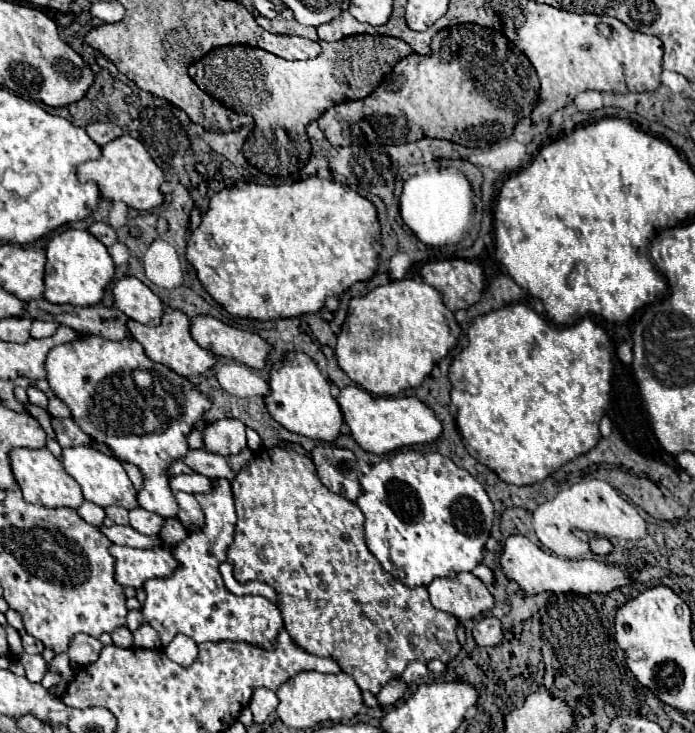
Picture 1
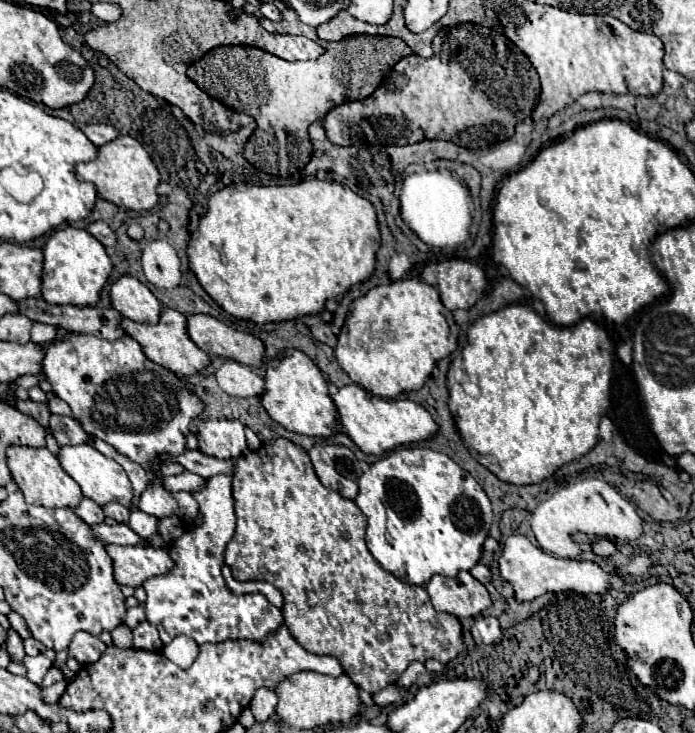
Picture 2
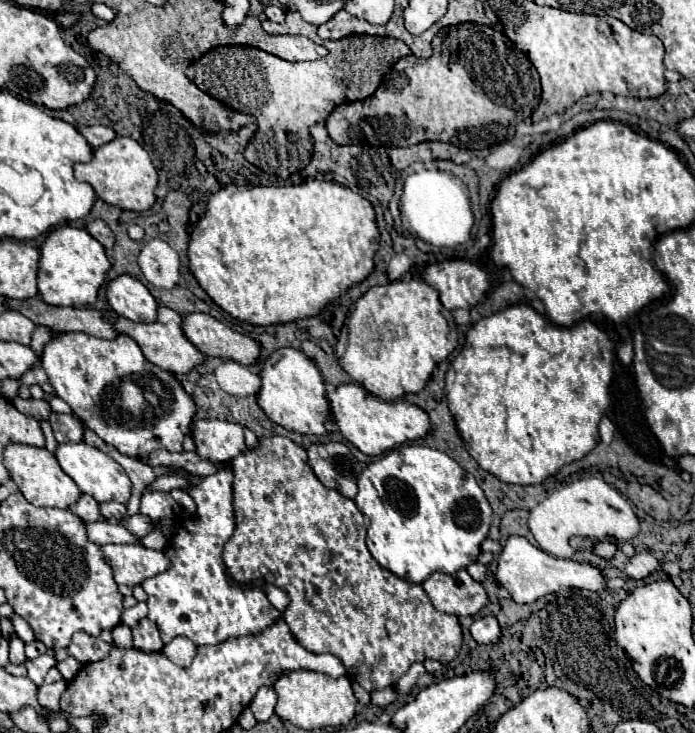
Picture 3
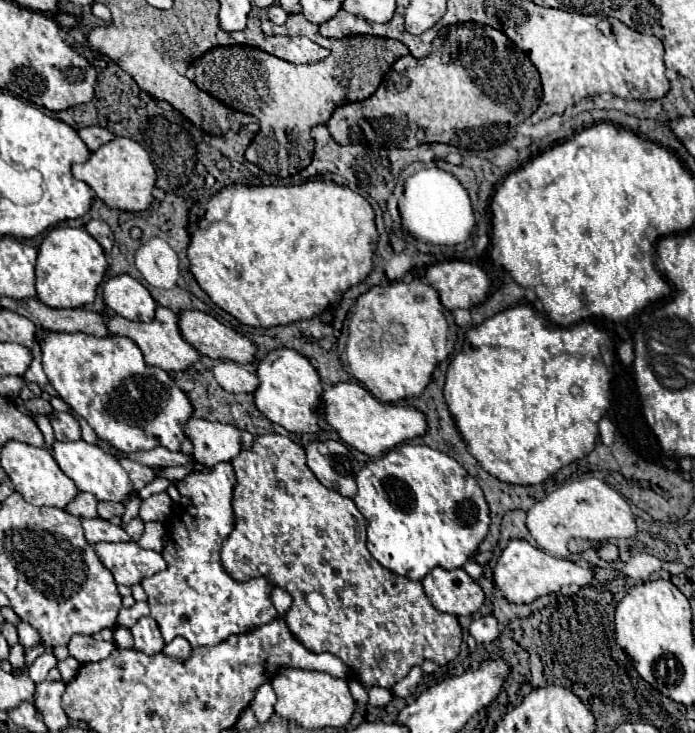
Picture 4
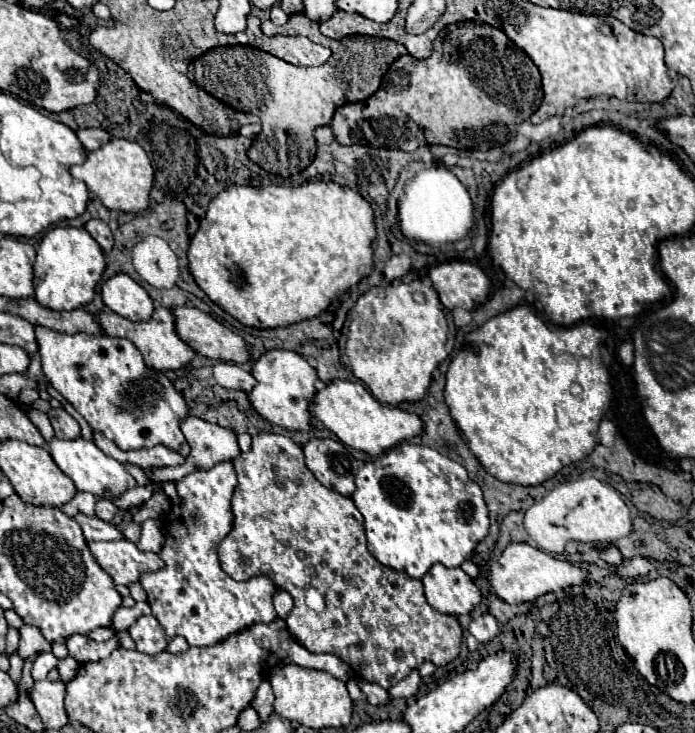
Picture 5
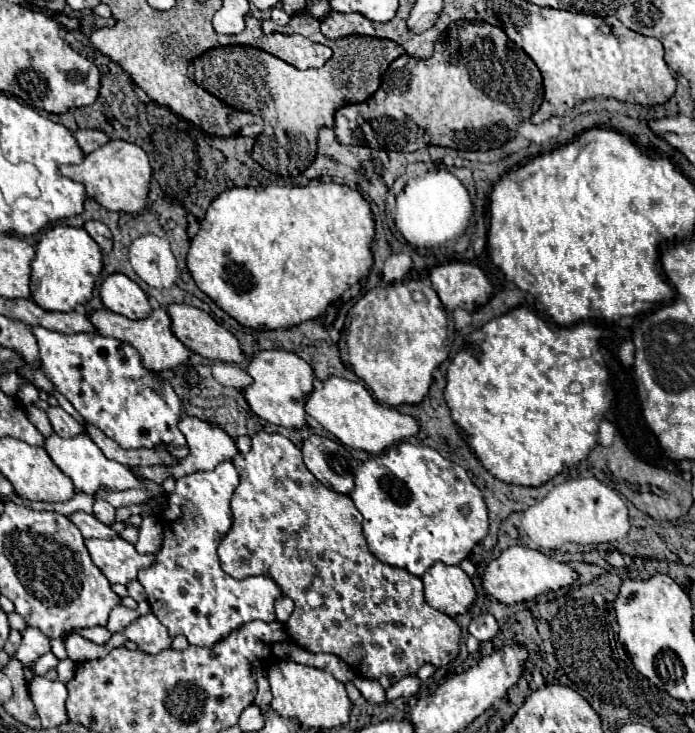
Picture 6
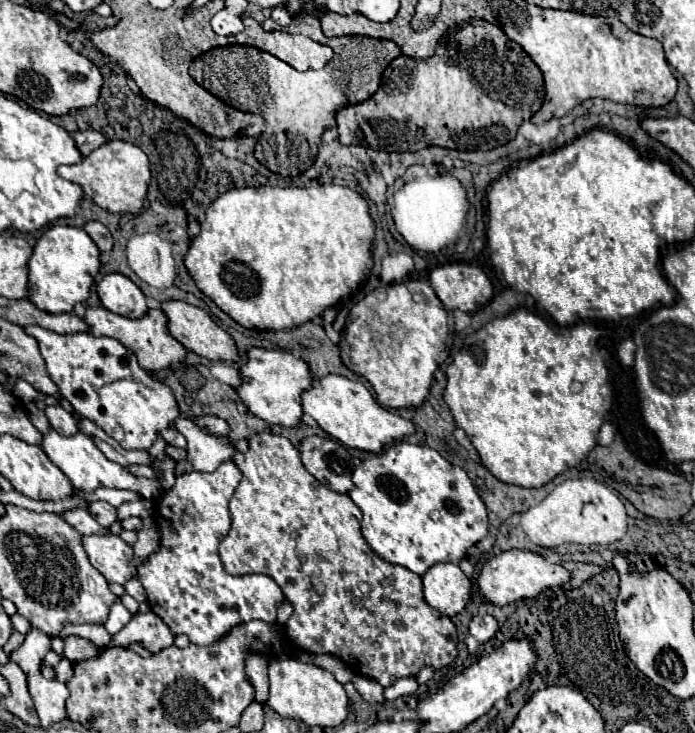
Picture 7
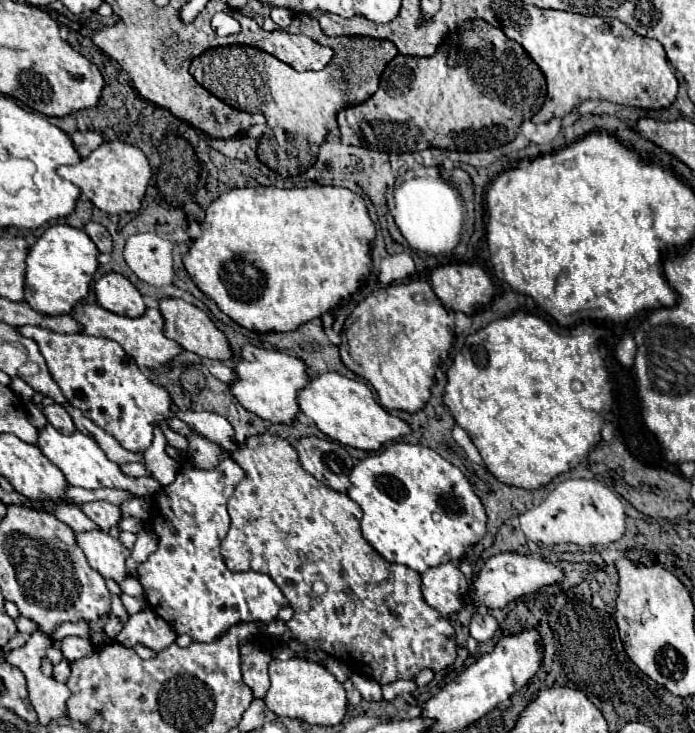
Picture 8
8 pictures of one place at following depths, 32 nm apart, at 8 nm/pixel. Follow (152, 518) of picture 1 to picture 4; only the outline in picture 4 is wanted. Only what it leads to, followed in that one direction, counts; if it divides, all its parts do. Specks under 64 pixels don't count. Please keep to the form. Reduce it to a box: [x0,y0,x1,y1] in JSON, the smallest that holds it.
[124,518,144,542]

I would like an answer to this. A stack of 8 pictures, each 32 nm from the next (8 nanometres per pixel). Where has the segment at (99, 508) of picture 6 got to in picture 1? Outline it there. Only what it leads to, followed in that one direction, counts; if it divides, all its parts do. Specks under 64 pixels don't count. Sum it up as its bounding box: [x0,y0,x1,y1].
[106,506,128,526]

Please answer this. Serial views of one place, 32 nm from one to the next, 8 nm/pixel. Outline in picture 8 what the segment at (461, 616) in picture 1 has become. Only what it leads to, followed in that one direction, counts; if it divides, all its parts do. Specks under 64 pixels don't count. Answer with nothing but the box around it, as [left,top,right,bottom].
[422,562,470,616]

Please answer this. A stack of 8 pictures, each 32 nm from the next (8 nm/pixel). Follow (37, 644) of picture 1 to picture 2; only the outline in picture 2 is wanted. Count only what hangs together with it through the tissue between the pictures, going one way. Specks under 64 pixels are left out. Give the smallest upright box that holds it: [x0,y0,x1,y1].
[23,637,46,656]

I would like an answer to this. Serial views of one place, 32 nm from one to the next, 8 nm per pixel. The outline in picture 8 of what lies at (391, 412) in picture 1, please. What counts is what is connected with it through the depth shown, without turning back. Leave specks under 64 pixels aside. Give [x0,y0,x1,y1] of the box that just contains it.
[298,372,412,452]

